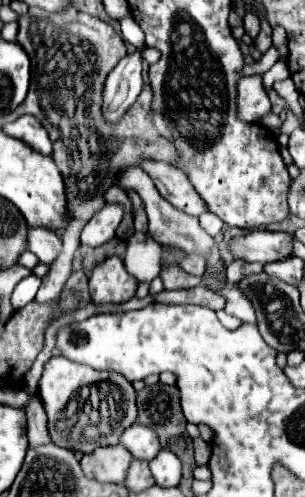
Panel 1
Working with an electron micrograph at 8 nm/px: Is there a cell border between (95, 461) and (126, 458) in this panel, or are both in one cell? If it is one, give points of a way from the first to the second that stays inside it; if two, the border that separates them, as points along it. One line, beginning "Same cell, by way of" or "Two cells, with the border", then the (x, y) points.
Same cell, by way of (110, 466)

